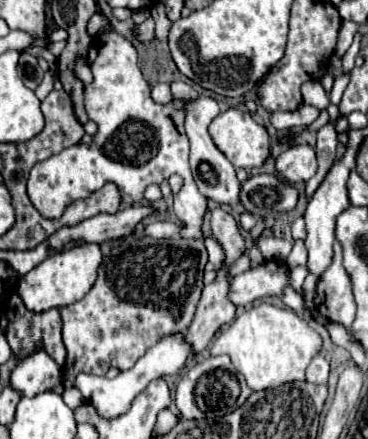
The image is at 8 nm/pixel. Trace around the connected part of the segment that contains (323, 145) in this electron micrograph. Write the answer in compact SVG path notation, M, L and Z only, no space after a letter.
M329 105L327 107L327 113L329 113L329 123L325 127L321 127L317 131L317 147L315 147L315 153L317 153L317 163L319 163L319 169L315 173L313 179L307 181L307 187L305 187L305 197L309 199L315 189L319 187L319 183L323 181L323 177L327 175L329 167L333 165L335 161L335 153L337 153L337 133L335 133L335 119L339 117L339 107L337 105Z

